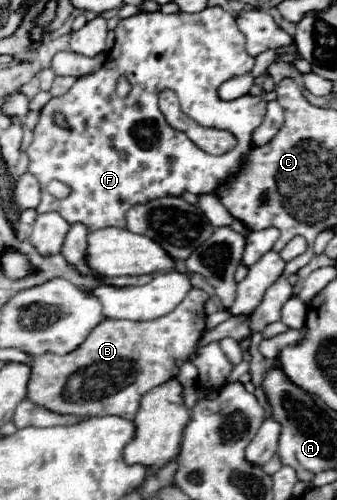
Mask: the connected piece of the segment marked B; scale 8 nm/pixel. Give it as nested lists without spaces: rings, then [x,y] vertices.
[[[191,288],[183,302],[169,314],[149,320],[149,322],[131,322],[131,320],[103,320],[97,324],[91,334],[85,338],[85,342],[75,348],[69,354],[43,354],[33,358],[33,372],[29,380],[29,394],[27,398],[43,406],[55,414],[73,414],[73,416],[123,416],[133,420],[139,408],[141,398],[155,386],[175,378],[179,374],[179,368],[189,360],[189,356],[195,352],[199,338],[205,332],[205,302],[209,294]]]

